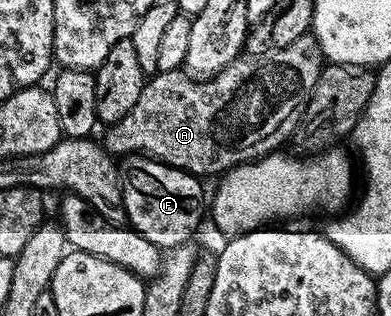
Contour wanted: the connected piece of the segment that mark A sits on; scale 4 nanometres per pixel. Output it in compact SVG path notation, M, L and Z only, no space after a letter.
M307 33L290 45L264 55L239 57L205 81L191 77L182 69L158 71L143 82L140 98L130 112L105 128L104 146L115 157L145 155L170 167L183 168L191 175L221 176L241 163L253 163L263 155L277 152L281 148L278 146L293 136L323 66L324 56L318 40Z

